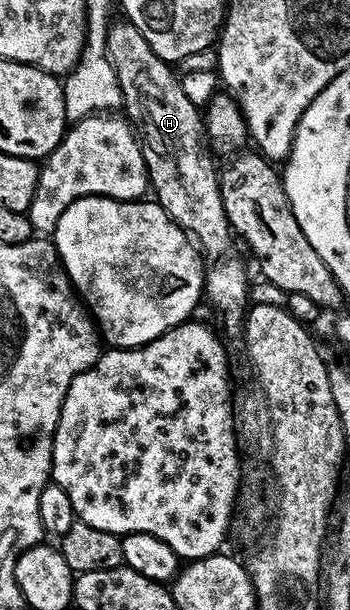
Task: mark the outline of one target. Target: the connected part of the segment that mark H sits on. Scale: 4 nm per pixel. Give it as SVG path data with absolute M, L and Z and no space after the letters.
M118 21L111 22L110 31L107 33L107 53L110 55L111 65L115 69L115 73L119 78L119 85L122 89L122 107L124 108L125 118L129 119L131 127L134 128L141 144L142 152L144 153L144 165L146 166L146 173L148 176L149 186L152 191L155 191L156 202L164 208L164 210L170 214L170 216L178 222L179 225L186 230L186 234L194 240L199 252L204 256L205 267L204 267L204 295L210 303L215 307L216 310L222 314L222 323L226 326L226 331L230 335L238 335L240 328L244 323L244 312L247 310L248 302L246 303L246 294L250 291L250 283L246 280L246 267L237 259L236 256L230 252L230 239L232 240L232 228L230 222L226 219L226 210L222 204L222 189L220 186L220 171L216 166L214 168L215 156L212 154L209 146L202 147L202 139L204 143L204 115L199 107L192 105L192 101L188 101L188 97L184 93L182 88L181 78L176 74L175 68L171 64L167 63L165 59L154 52L152 45L148 45L148 41L144 41L144 33L140 33L140 29L136 29L136 25L132 25L129 21Z

